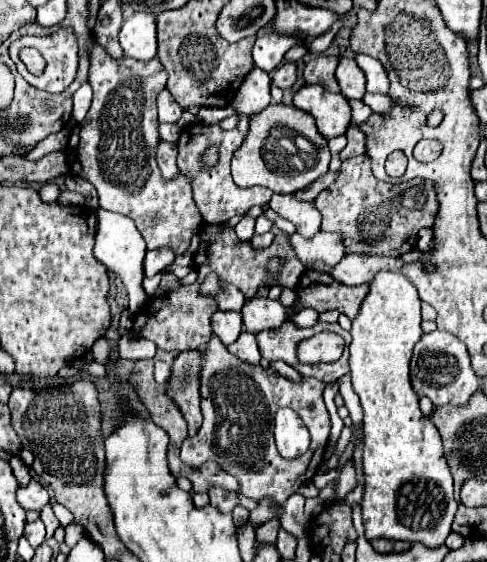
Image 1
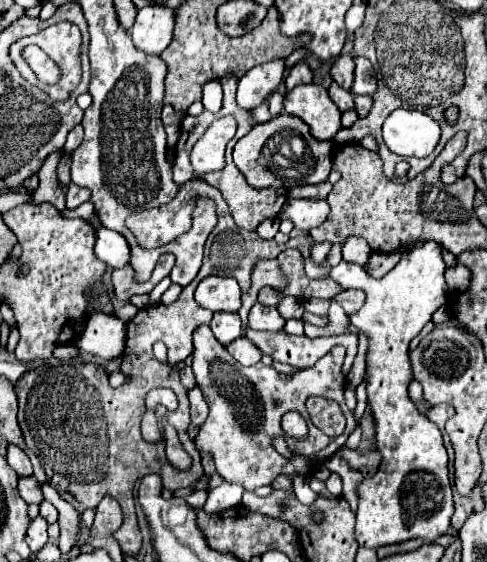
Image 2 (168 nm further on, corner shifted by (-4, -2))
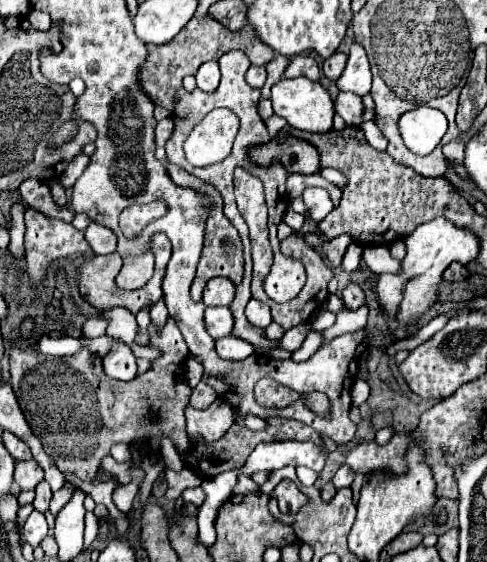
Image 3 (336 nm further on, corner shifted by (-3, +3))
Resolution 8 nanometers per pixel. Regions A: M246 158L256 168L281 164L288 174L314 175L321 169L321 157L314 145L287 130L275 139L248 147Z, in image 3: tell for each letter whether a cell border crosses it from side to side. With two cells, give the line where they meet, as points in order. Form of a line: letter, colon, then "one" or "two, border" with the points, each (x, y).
A: one

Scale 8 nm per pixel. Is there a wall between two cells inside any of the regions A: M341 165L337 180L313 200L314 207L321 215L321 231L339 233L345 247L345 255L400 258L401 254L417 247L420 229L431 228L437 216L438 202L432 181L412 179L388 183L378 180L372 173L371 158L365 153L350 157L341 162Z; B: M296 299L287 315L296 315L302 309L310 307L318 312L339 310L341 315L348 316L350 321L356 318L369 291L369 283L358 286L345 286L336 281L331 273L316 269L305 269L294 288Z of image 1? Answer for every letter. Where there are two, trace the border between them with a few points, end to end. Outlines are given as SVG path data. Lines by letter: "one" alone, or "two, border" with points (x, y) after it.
A: one
B: one

